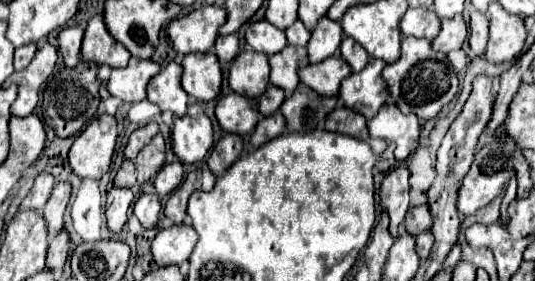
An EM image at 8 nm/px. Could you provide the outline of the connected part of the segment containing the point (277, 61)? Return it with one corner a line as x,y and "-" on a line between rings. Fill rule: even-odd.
287,45
283,51
269,57
269,65
271,65
271,83
275,87
285,89
287,93
293,93
299,85
297,69
309,65
307,49

